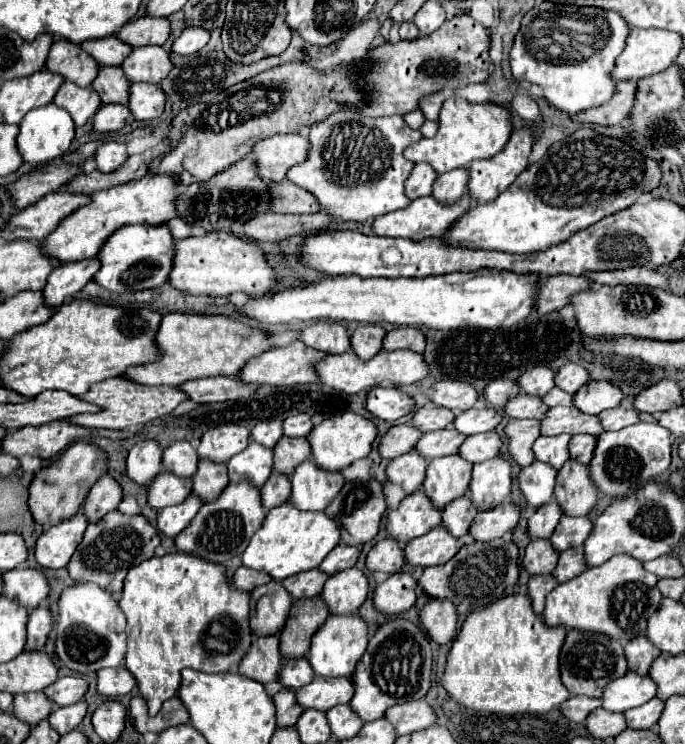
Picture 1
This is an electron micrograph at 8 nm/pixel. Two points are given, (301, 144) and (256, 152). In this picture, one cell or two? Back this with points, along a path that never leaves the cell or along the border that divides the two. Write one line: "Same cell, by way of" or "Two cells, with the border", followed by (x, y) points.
Same cell, by way of (277, 142)

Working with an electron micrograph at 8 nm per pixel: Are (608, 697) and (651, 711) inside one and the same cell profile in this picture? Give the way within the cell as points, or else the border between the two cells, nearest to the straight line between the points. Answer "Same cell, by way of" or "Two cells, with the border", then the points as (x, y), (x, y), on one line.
Two cells, with the border (624, 712), (627, 709), (632, 709), (633, 707), (640, 707), (641, 705), (647, 703), (647, 701), (650, 701), (651, 699), (654, 699), (657, 696)

